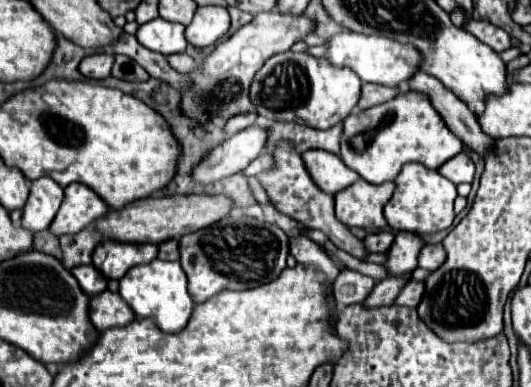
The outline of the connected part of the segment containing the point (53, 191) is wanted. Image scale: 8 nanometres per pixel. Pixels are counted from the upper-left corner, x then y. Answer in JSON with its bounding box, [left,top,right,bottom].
[22,177,64,231]

